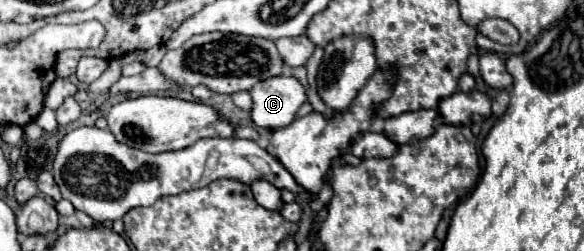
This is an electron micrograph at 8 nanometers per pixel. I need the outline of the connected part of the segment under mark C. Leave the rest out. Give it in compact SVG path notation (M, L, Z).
M271 77L251 89L251 119L263 129L281 129L295 121L299 107L307 101L303 85L291 77Z

